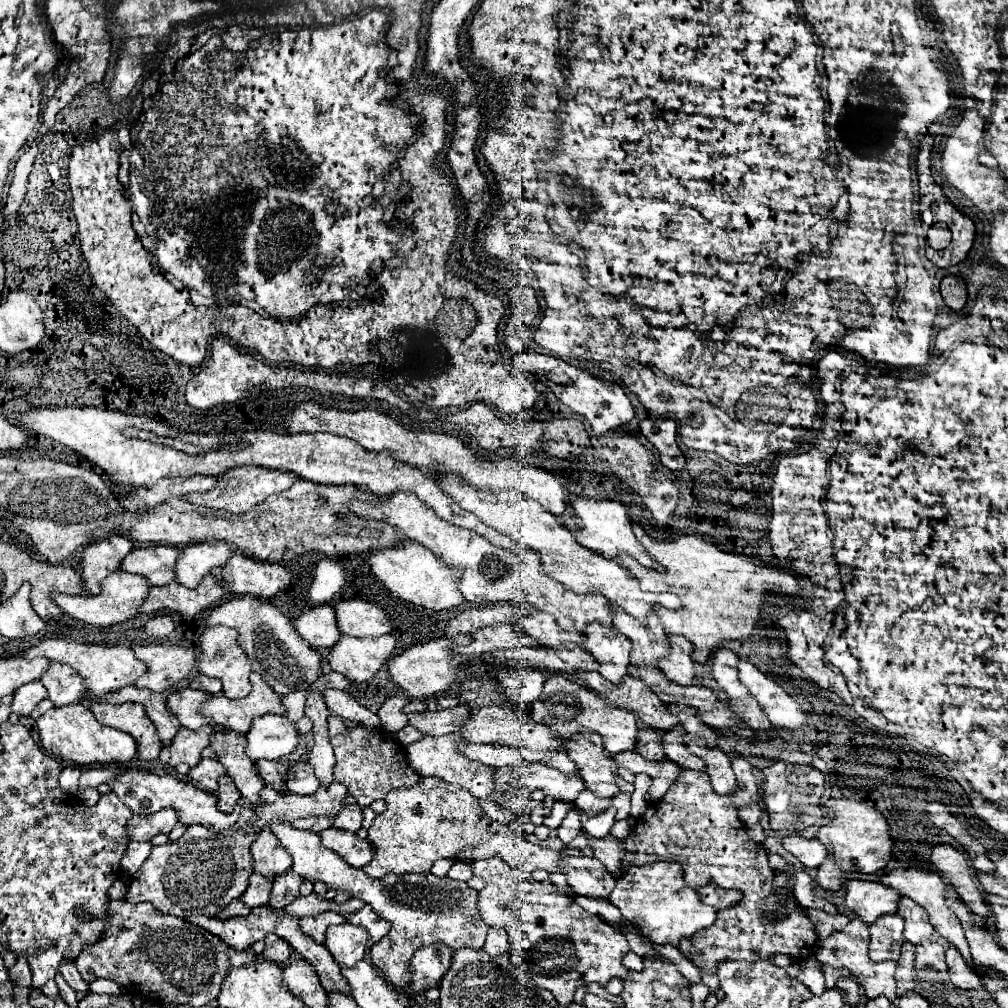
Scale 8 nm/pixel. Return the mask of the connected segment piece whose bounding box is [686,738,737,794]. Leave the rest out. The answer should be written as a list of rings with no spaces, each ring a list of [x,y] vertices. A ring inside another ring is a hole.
[[[690,740],[686,742],[686,748],[704,760],[706,764],[706,772],[710,776],[710,784],[714,788],[714,792],[718,794],[728,794],[737,789],[737,780],[734,771],[730,765],[730,758],[720,750],[720,748],[710,748],[710,746],[702,746],[700,740]]]

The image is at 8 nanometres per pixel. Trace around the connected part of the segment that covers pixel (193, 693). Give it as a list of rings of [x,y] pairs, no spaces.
[[[180,688],[166,694],[166,706],[178,718],[180,726],[188,730],[196,730],[196,728],[202,728],[204,724],[212,724],[212,720],[208,720],[206,716],[200,716],[200,704],[204,704],[208,696],[210,694],[200,690]]]

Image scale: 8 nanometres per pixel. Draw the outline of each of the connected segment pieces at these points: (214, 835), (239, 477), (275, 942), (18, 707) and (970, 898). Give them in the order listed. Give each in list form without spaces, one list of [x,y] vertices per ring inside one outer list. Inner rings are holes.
[[[192,826],[184,832],[184,836],[176,842],[168,842],[164,846],[154,846],[142,868],[132,876],[128,892],[126,892],[126,902],[140,904],[140,902],[150,902],[160,910],[162,914],[178,916],[178,918],[188,918],[196,914],[204,914],[208,918],[214,918],[224,906],[228,906],[234,898],[242,896],[248,888],[248,878],[254,872],[252,856],[250,856],[250,844],[256,840],[256,830],[246,826],[246,832],[238,830],[234,836],[220,836],[218,832],[210,832],[208,828]]]
[[[236,466],[236,468],[230,468],[224,474],[216,476],[214,488],[206,490],[206,492],[184,494],[182,500],[198,504],[198,506],[216,508],[216,510],[228,510],[232,514],[242,514],[242,512],[248,512],[248,508],[252,508],[254,504],[264,502],[264,498],[268,498],[270,494],[288,490],[290,486],[292,486],[292,474],[288,474],[288,472],[260,468],[260,466]]]
[[[268,934],[266,936],[266,948],[264,948],[264,954],[262,956],[266,960],[284,964],[290,958],[290,944],[284,942],[284,940],[280,940],[276,934]]]
[[[28,682],[24,686],[20,686],[14,692],[14,700],[12,700],[12,712],[18,716],[30,716],[30,712],[34,710],[34,706],[44,700],[48,696],[48,692],[44,692],[44,684],[36,682]]]
[[[936,844],[932,848],[930,862],[944,876],[948,876],[952,880],[952,884],[956,884],[956,890],[962,890],[962,898],[966,902],[984,902],[984,900],[976,898],[974,890],[980,890],[980,888],[978,888],[974,870],[968,864],[968,858],[960,850],[956,850],[950,844]]]

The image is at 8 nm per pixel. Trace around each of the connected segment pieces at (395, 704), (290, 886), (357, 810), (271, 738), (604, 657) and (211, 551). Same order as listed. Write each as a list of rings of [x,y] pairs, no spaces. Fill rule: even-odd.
[[[396,694],[396,696],[388,698],[382,704],[382,708],[378,710],[378,716],[380,716],[382,724],[384,724],[384,730],[398,732],[404,726],[408,726],[408,718],[406,718],[406,714],[402,710],[406,704],[408,704],[408,698],[404,694]]]
[[[284,872],[284,874],[276,876],[268,904],[276,910],[282,910],[284,906],[288,906],[292,900],[296,900],[300,896],[300,892],[298,892],[300,884],[302,884],[302,880],[294,872]]]
[[[348,804],[332,824],[338,830],[356,834],[362,828],[362,808],[358,804]]]
[[[266,714],[266,716],[252,720],[252,728],[246,734],[246,754],[252,762],[254,760],[276,760],[276,758],[288,756],[296,748],[298,738],[300,738],[300,734],[296,732],[294,722],[290,722],[288,718],[278,716],[278,714]]]
[[[590,622],[584,628],[586,640],[582,642],[582,650],[586,650],[598,664],[598,672],[612,684],[620,684],[626,676],[624,668],[630,662],[632,642],[620,634],[616,628],[608,628],[598,622]]]
[[[216,540],[184,546],[180,558],[174,564],[176,582],[188,588],[196,588],[196,584],[200,584],[204,574],[210,574],[210,570],[216,564],[224,564],[228,556],[232,556],[230,546]]]

